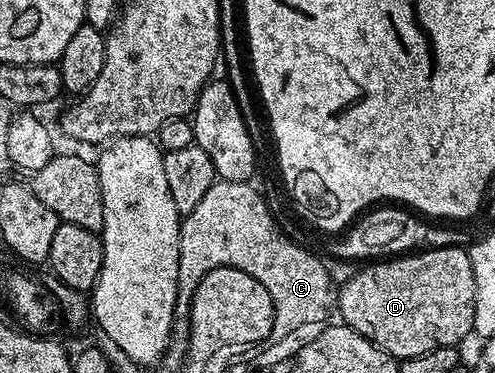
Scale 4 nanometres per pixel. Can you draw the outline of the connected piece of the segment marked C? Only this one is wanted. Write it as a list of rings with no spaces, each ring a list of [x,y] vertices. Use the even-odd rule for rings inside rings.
[[[227,180],[213,183],[203,201],[199,201],[199,205],[182,218],[175,317],[183,319],[188,316],[189,304],[192,304],[197,287],[206,275],[225,269],[221,267],[230,267],[230,272],[242,271],[255,277],[255,281],[271,293],[272,338],[285,339],[300,327],[309,327],[312,323],[324,324],[324,319],[332,311],[334,314],[335,283],[333,287],[328,269],[307,248],[292,243],[277,228],[264,197],[253,186],[252,182]]]

